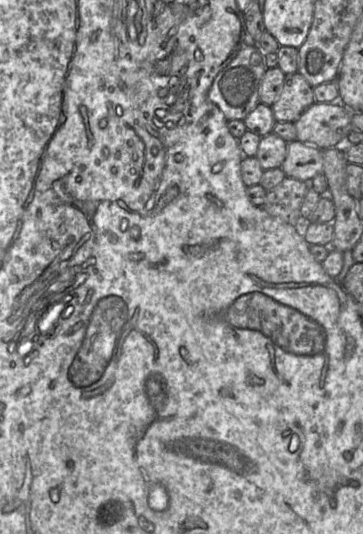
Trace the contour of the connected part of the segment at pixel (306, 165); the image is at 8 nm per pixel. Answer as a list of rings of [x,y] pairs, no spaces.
[[[299,140],[289,142],[281,168],[287,177],[310,182],[315,175],[323,172],[323,150]]]

